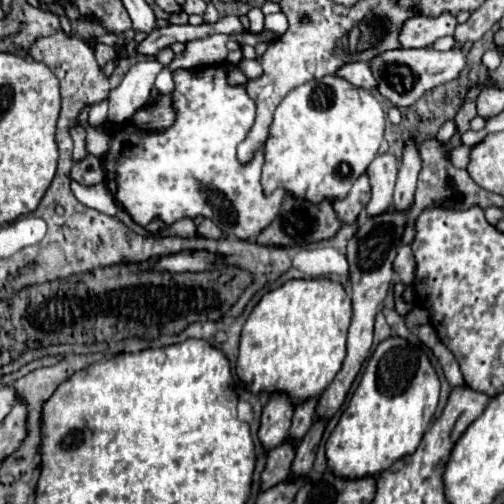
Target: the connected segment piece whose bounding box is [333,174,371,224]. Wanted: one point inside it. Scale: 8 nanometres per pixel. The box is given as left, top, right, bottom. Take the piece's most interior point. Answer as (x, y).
(348, 209)

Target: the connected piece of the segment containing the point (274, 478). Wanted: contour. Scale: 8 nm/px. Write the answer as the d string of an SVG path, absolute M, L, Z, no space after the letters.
M283 444L279 448L273 448L267 454L267 464L265 470L261 472L261 490L269 490L275 484L283 482L289 476L291 462L295 458L295 448L291 444Z

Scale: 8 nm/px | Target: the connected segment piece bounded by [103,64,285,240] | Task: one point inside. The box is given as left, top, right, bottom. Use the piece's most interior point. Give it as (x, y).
(191, 169)

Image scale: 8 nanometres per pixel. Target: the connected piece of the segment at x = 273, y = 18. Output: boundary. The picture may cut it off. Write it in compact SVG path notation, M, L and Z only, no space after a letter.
M283 12L265 16L265 30L271 30L275 34L283 35L288 29L288 21Z

